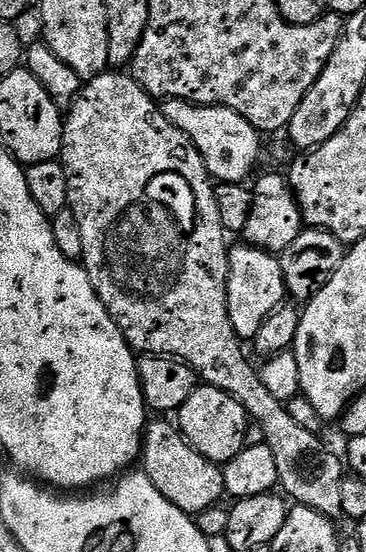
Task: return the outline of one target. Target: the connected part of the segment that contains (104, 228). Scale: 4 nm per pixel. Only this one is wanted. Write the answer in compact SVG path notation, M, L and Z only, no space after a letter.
M105 73L87 80L80 88L80 94L72 100L66 111L64 121L64 140L60 150L59 163L66 169L66 185L68 186L68 206L74 213L78 221L80 230L80 254L82 256L82 266L88 272L90 281L102 301L106 305L108 312L116 318L116 324L124 332L126 341L137 353L146 355L171 355L174 359L181 359L183 363L188 363L196 370L197 376L207 386L217 387L226 393L230 393L248 411L249 420L253 424L260 426L260 431L264 434L263 442L272 451L272 465L276 469L276 479L284 488L283 494L287 496L293 504L309 507L318 513L322 513L331 520L337 520L342 514L342 481L346 478L346 467L343 458L340 458L323 443L321 436L309 429L304 429L294 421L288 412L287 406L266 389L262 381L259 370L248 360L248 355L244 352L245 344L234 333L234 325L230 325L230 313L228 312L228 252L230 250L229 236L226 234L222 225L222 220L218 213L218 203L215 200L214 180L208 174L206 165L198 153L196 146L164 116L161 104L152 96L144 92L144 88L132 78L128 73Z

